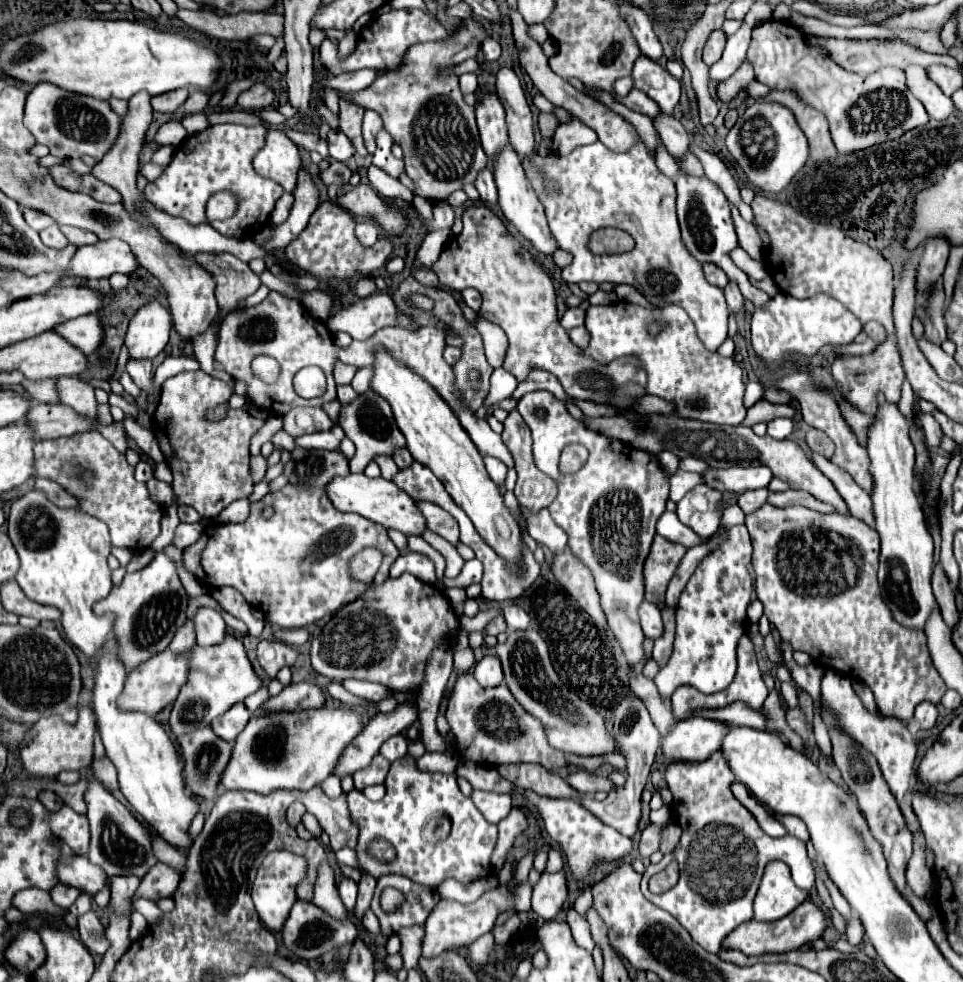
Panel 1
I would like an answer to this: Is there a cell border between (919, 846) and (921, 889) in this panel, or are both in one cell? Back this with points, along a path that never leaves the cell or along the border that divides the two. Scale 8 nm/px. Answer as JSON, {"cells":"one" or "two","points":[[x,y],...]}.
{"cells":"one","points":[[917,868]]}

